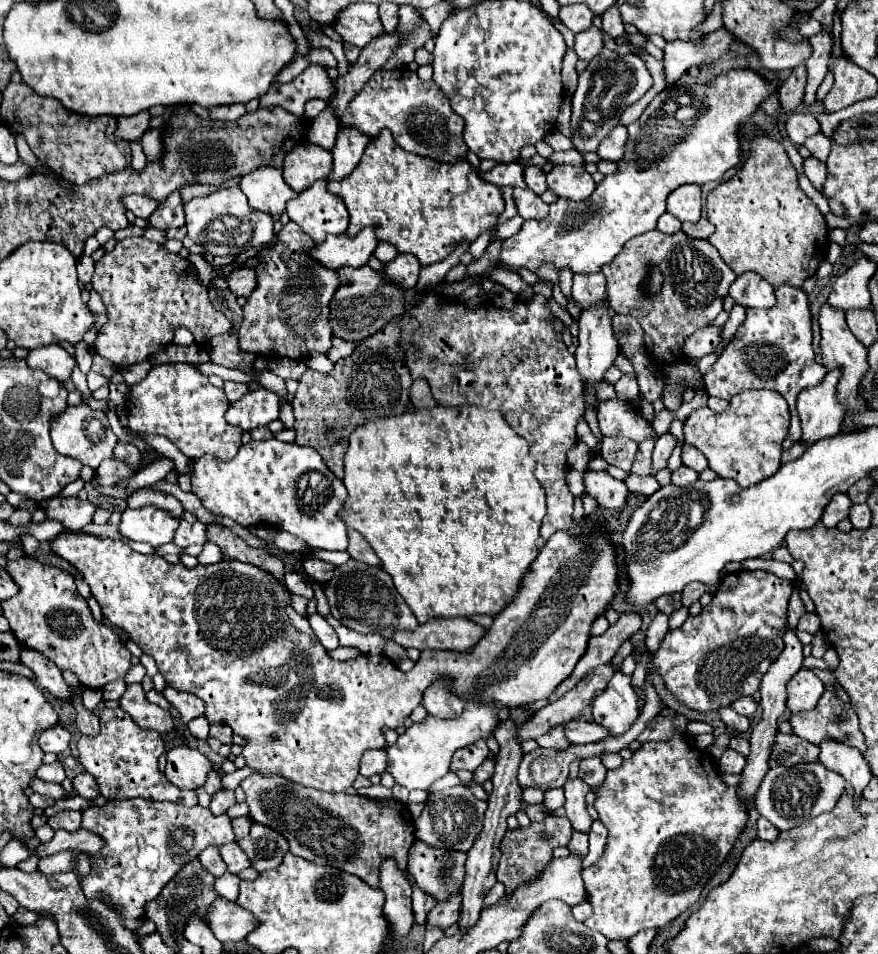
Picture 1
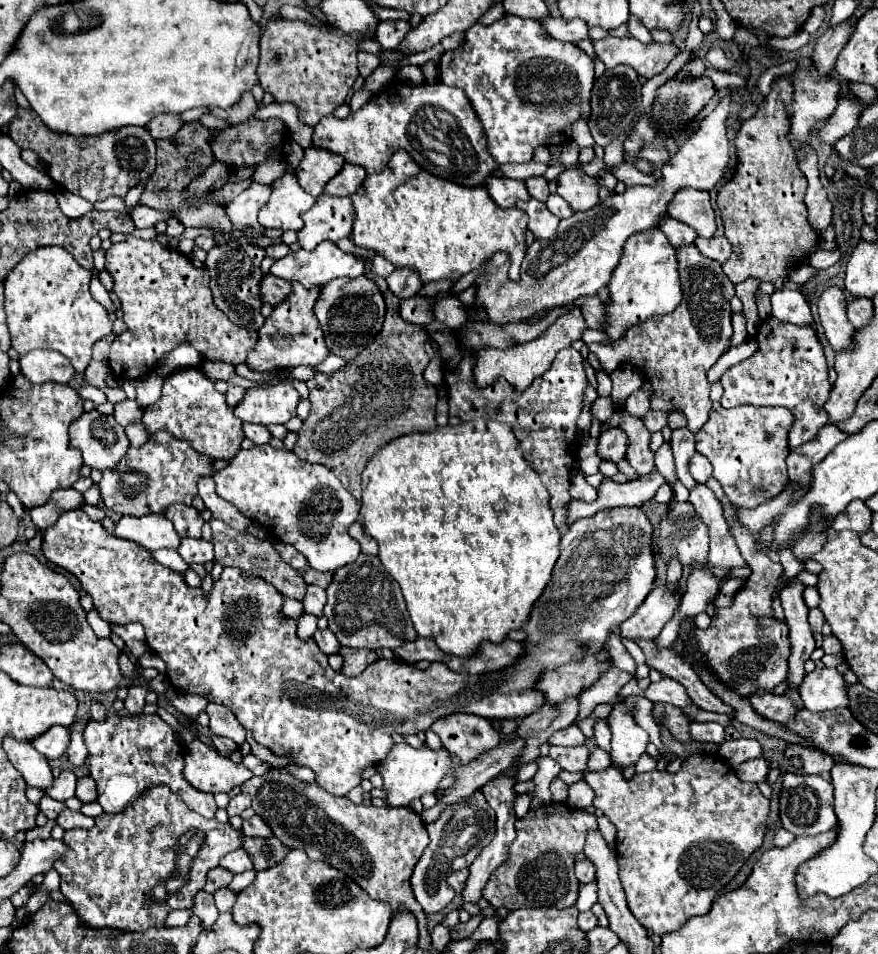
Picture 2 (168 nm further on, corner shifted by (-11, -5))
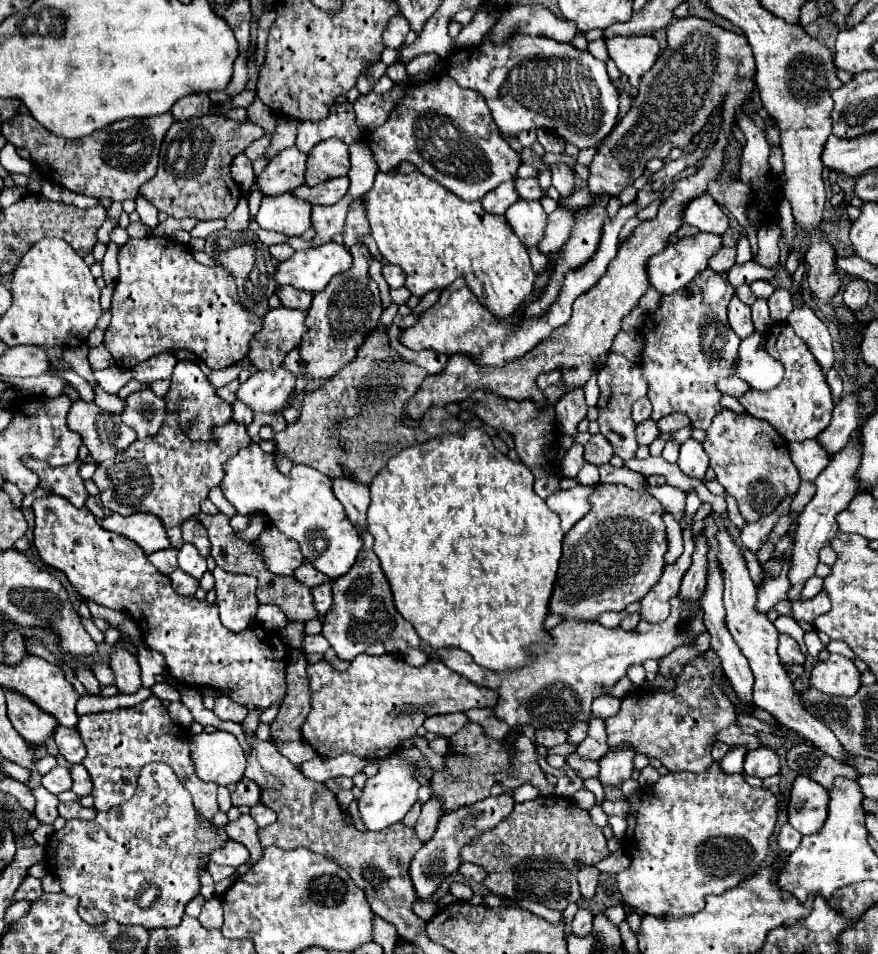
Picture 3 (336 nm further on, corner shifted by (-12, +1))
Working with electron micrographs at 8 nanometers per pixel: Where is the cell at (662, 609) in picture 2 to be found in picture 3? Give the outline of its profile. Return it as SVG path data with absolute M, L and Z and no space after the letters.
M692 528L684 534L684 552L682 556L674 562L664 566L664 574L660 582L642 598L642 612L640 616L646 618L648 622L662 622L670 614L670 598L680 590L682 576L686 574L690 566L690 556L694 552L694 542L692 542Z

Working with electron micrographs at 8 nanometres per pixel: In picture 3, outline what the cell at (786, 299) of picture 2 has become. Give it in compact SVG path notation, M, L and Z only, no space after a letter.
M806 304L792 310L792 314L788 316L788 324L808 344L808 350L820 364L822 372L828 372L834 364L834 350L826 324Z

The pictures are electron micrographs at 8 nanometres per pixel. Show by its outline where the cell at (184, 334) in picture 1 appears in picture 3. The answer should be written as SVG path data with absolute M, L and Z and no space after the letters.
M168 350L164 354L156 354L156 358L150 358L148 362L142 362L140 366L136 366L136 370L132 370L132 376L140 382L170 380L174 366L176 366L176 358Z

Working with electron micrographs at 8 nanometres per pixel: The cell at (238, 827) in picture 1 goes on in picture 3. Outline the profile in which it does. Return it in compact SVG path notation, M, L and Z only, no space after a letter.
M264 804L252 806L250 816L256 820L256 824L258 824L260 828L264 828L264 826L276 822L276 812L274 812L274 810L268 810L268 806L264 806Z

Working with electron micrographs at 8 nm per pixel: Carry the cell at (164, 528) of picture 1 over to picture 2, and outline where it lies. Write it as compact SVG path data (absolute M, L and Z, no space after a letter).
M165 514L155 516L143 516L135 520L133 516L123 516L115 526L115 536L137 542L145 550L153 552L159 548L179 548L181 538L175 532L171 520L165 518Z

